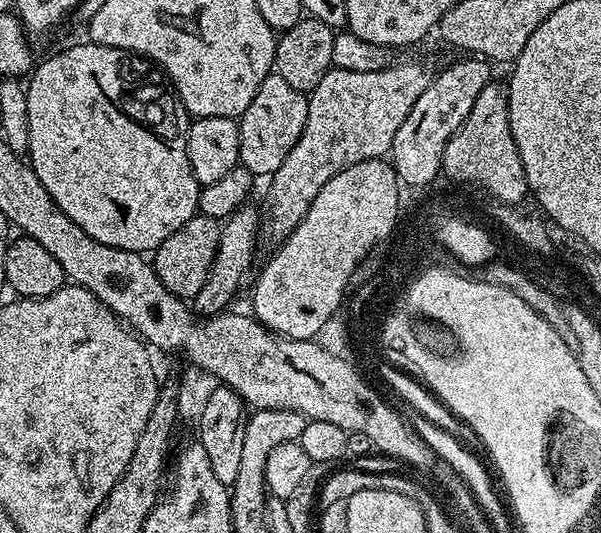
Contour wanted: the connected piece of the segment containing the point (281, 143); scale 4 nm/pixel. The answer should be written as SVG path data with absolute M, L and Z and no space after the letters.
M272 74L261 82L253 102L243 111L239 121L239 163L256 178L270 177L289 158L289 150L297 146L305 130L308 97L293 90L285 78Z

